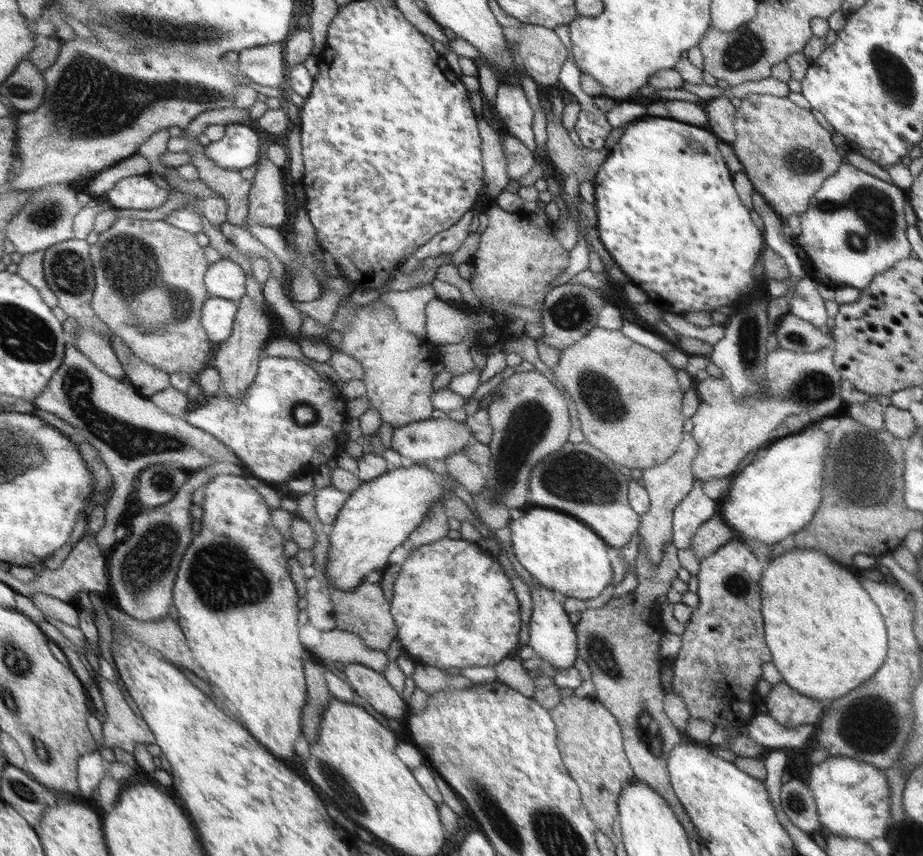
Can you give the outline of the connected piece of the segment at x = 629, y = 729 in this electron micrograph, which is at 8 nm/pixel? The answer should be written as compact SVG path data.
M643 542L638 544L636 557L637 586L621 598L611 597L601 608L583 610L574 627L578 635L579 658L590 668L597 699L622 727L623 747L634 766L635 778L647 783L671 806L691 840L700 838L682 803L679 802L666 769L672 748L681 743L681 736L664 710L663 692L659 686L659 639L663 630L657 622L655 602L671 588L671 580L677 576L680 564L675 555L677 548L671 542L662 546L661 558L652 567Z

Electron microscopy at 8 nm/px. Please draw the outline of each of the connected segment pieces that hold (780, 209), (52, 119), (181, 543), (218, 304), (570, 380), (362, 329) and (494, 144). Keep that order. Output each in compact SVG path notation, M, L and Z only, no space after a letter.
M747 94L741 98L741 104L735 111L733 120L735 140L730 143L742 169L756 190L769 206L782 219L789 214L801 215L809 208L810 198L818 192L827 177L835 174L841 162L837 148L831 144L829 132L823 129L812 114L791 102L787 97L776 97L769 94Z
M89 24L88 28L97 40L89 42L77 36L71 42L64 42L57 63L44 72L48 89L43 106L23 113L17 120L22 165L19 173L11 177L9 190L36 191L47 184L70 183L87 173L101 173L137 152L153 132L173 126L183 131L201 112L234 106L235 86L239 84L231 78L230 64L224 57L207 64L159 46L141 50L107 26Z
M201 467L195 472L188 473L189 478L183 482L171 501L163 506L155 506L148 511L138 512L131 520L131 532L125 542L120 542L114 550L110 563L108 564L110 584L118 598L118 607L127 616L137 620L157 621L168 616L167 610L171 606L171 588L174 588L179 563L182 561L183 551L187 548L193 538L191 532L192 517L190 516L191 494L197 488L203 488L214 476L212 467Z
M208 297L202 306L201 323L211 342L222 343L230 336L238 305L224 298Z
M593 327L577 342L560 351L557 364L551 367L555 380L572 401L584 441L606 454L619 467L641 472L667 461L681 444L681 390L676 369L660 354L625 337L621 331Z
M379 299L355 309L350 321L349 330L340 335L338 351L360 364L364 372L361 382L365 385L364 395L369 399L370 408L379 411L382 422L390 424L391 431L408 422L429 419L434 409L429 395L433 392L431 381L435 376L430 368L440 362L437 345L430 344L426 335L417 338L399 328L393 311Z
M482 118L478 123L479 135L482 136L482 157L484 162L484 179L487 186L484 186L484 193L489 198L495 198L501 191L504 190L505 185L510 178L507 176L507 165L505 155L503 154L502 133L493 130L485 120Z

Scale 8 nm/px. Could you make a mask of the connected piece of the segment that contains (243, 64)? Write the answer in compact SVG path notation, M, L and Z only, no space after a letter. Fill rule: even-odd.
M281 43L244 49L238 53L236 70L259 86L282 88L286 64L281 54Z

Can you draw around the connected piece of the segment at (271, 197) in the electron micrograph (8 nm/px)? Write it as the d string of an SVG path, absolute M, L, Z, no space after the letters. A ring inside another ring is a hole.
M262 154L256 165L254 177L250 181L250 189L247 195L247 226L269 226L278 229L287 214L285 208L284 182L281 178L281 170Z

